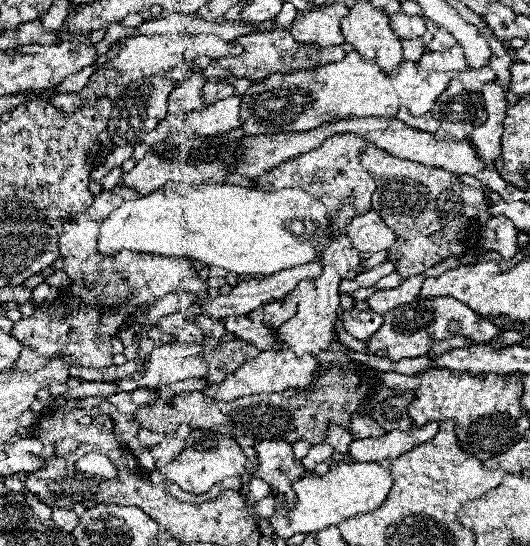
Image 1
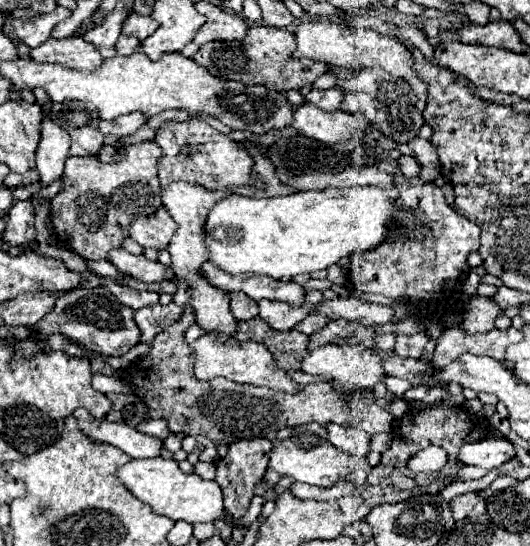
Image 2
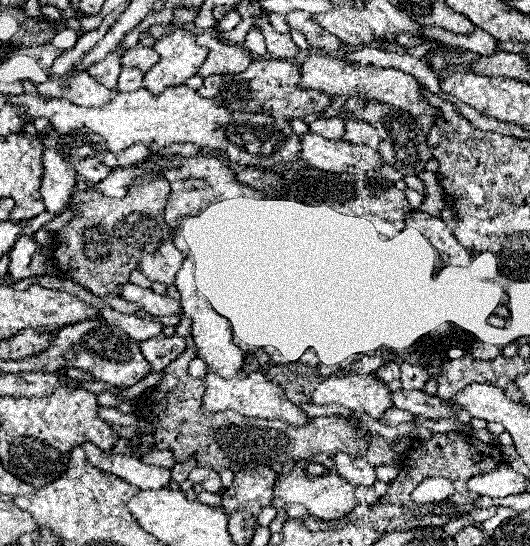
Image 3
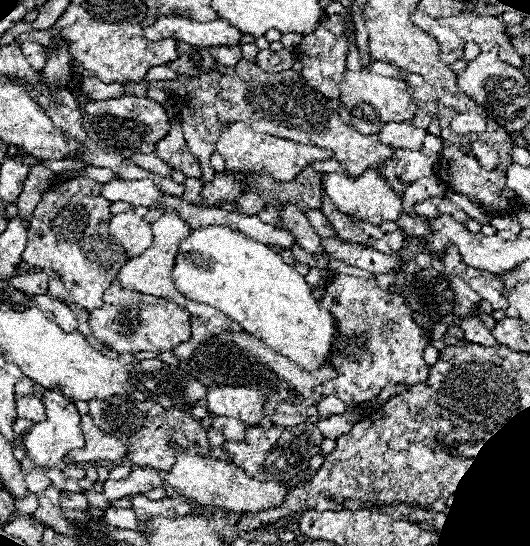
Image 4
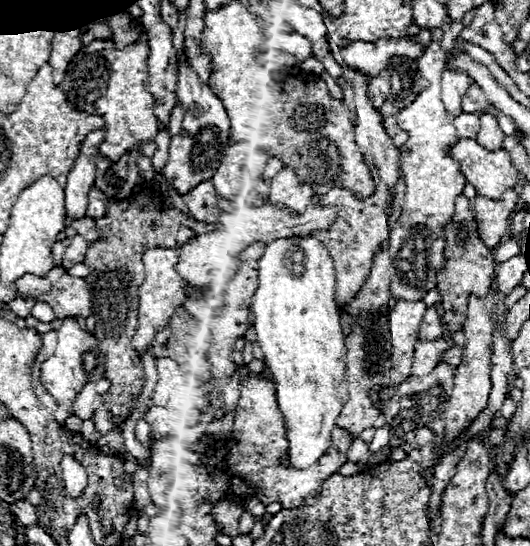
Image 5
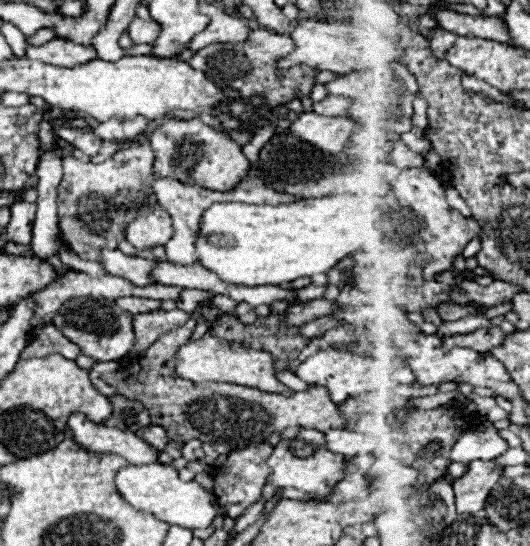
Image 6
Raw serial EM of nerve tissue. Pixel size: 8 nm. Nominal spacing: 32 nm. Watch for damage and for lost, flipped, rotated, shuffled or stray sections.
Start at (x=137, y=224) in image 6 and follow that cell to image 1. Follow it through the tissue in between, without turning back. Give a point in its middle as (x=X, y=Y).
(x=370, y=235)

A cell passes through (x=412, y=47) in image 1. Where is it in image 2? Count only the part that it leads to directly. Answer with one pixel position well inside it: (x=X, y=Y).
(x=127, y=45)

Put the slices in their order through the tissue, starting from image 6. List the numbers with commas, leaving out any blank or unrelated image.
6, 4, 2, 3, 5, 1

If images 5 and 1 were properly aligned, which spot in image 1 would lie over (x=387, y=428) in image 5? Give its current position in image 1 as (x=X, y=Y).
(x=135, y=145)

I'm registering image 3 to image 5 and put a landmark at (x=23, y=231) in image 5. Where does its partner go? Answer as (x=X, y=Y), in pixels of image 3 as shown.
(x=184, y=531)

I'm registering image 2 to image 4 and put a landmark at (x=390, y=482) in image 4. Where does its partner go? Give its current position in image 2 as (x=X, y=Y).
(x=495, y=124)

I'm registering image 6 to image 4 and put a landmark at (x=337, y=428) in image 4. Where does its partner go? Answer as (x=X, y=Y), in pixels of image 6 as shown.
(x=422, y=142)

